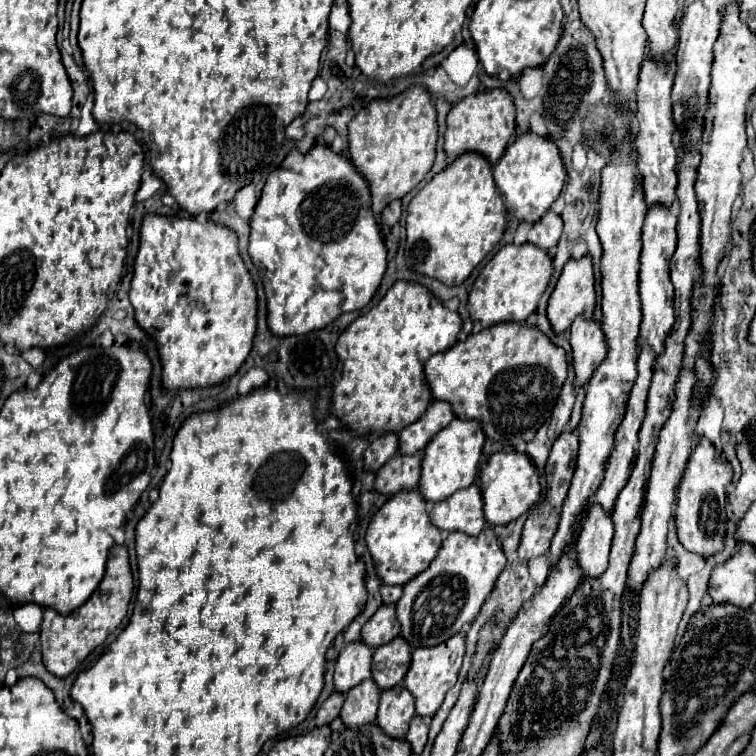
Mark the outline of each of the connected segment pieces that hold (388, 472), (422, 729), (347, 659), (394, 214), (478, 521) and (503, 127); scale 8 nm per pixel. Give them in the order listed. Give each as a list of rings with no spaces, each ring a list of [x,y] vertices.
[[[396,454],[376,474],[374,490],[384,496],[394,496],[400,490],[414,490],[420,482],[420,458]]]
[[[414,716],[412,722],[410,722],[410,730],[406,734],[406,742],[412,746],[412,752],[414,754],[420,754],[424,744],[426,744],[426,738],[428,738],[428,724],[424,718],[420,716]]]
[[[364,642],[348,644],[336,660],[336,672],[334,672],[336,692],[346,694],[350,688],[370,678],[370,662],[372,662],[370,646],[366,646]]]
[[[394,200],[394,202],[390,202],[390,204],[384,208],[384,212],[380,214],[380,222],[386,224],[386,226],[394,226],[394,224],[398,224],[400,214],[402,214],[400,200]]]
[[[476,484],[458,490],[450,498],[436,502],[430,512],[430,522],[442,532],[464,532],[476,536],[482,532],[486,520],[482,516],[482,496]]]
[[[490,90],[490,92],[478,92],[474,96],[468,96],[466,100],[460,100],[452,106],[446,118],[446,132],[444,132],[444,150],[448,160],[456,160],[460,154],[466,152],[478,152],[480,156],[486,156],[490,164],[496,164],[510,138],[516,130],[516,110],[510,94],[506,90]]]

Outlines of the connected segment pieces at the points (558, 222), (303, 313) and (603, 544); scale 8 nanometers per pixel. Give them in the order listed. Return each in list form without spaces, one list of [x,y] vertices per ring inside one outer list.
[[[548,210],[528,232],[528,242],[542,248],[542,250],[552,250],[562,234],[562,218]]]
[[[318,142],[308,154],[292,150],[276,168],[250,218],[248,254],[260,272],[268,300],[268,328],[274,336],[298,336],[324,328],[344,312],[364,308],[376,294],[386,270],[386,246],[378,218],[370,210],[366,180],[344,154],[334,154]]]
[[[594,506],[588,512],[588,518],[582,526],[576,550],[578,550],[578,566],[586,578],[596,578],[608,564],[608,552],[612,542],[614,526],[608,512]]]

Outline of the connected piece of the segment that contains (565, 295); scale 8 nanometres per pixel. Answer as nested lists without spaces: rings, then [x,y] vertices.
[[[590,256],[568,260],[546,308],[552,330],[556,334],[564,332],[576,316],[584,316],[586,320],[590,320],[594,306],[596,292]]]

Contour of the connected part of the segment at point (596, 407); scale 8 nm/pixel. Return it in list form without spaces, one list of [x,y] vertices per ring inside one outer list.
[[[630,136],[628,142],[622,142],[616,146],[616,150],[610,154],[610,160],[606,168],[602,170],[602,190],[600,190],[600,218],[596,232],[602,242],[602,332],[606,336],[608,354],[602,360],[602,364],[596,368],[594,376],[590,378],[590,384],[586,386],[586,400],[584,400],[584,412],[578,426],[580,436],[580,452],[578,452],[578,468],[574,472],[574,480],[570,486],[570,492],[564,500],[562,518],[558,532],[552,538],[552,556],[550,564],[556,564],[558,556],[562,556],[564,546],[572,544],[576,522],[582,510],[586,508],[586,500],[594,490],[598,490],[598,484],[602,482],[604,468],[608,454],[614,446],[614,432],[618,424],[622,422],[622,416],[626,412],[626,396],[630,394],[630,388],[636,380],[636,360],[638,360],[638,332],[640,332],[640,320],[642,320],[642,304],[638,294],[638,270],[640,270],[640,234],[642,224],[648,208],[644,204],[642,196],[642,184],[636,170],[636,148],[634,148],[634,136]]]

